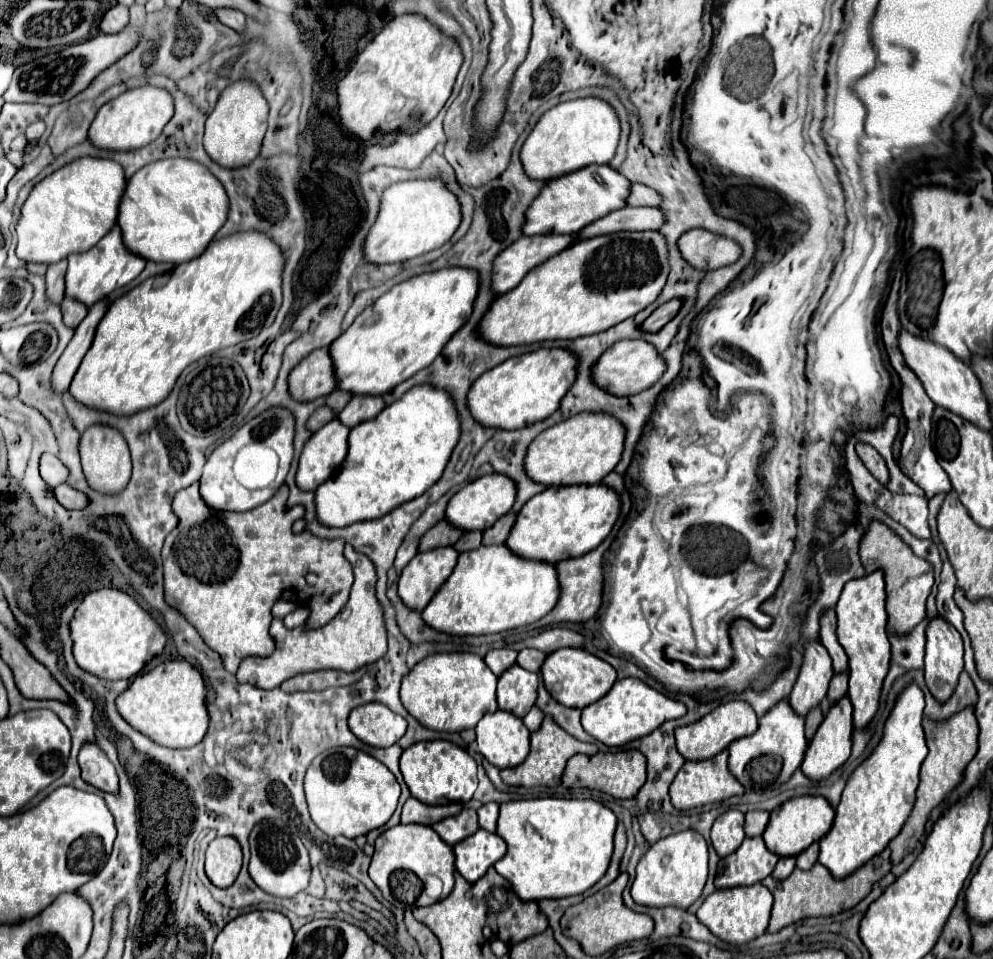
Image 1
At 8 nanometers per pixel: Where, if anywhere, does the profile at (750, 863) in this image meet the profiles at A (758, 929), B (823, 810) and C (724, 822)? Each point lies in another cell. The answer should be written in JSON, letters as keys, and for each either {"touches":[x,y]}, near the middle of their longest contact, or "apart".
{"A":{"touches":[739,886]},"B":{"touches":[768,848]},"C":{"touches":[735,850]}}

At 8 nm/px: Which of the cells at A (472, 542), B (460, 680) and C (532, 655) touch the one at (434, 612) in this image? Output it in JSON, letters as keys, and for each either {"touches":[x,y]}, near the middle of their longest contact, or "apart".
{"A":{"touches":[470,550]},"B":"apart","C":"apart"}

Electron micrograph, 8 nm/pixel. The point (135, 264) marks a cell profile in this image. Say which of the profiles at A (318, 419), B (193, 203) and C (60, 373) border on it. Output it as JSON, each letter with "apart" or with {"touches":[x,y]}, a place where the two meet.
{"A":"apart","B":{"touches":[126,247]},"C":{"touches":[96,302]}}

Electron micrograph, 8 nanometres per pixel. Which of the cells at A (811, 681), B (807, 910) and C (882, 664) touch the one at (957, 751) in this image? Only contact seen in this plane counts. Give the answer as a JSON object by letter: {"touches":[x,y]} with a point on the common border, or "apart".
{"A":"apart","B":{"touches":[889,856]},"C":"apart"}

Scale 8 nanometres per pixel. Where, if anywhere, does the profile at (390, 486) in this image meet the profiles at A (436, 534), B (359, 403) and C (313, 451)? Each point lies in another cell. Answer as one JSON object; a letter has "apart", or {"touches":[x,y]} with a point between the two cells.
{"A":"apart","B":{"touches":[368,420]},"C":{"touches":[340,465]}}

